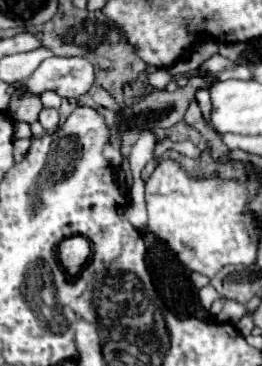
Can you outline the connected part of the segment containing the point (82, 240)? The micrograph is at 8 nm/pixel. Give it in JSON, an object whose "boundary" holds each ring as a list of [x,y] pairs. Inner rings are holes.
{"boundary":[[[72,235],[72,237],[66,237],[58,243],[56,253],[58,253],[58,261],[60,261],[62,269],[66,271],[66,275],[76,277],[76,275],[80,275],[80,271],[90,261],[92,245],[86,237]]]}

